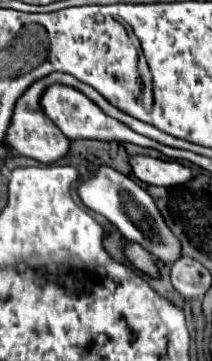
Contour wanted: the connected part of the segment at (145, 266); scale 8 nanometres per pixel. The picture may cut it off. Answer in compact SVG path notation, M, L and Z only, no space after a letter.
M127 241L127 245L123 247L123 255L127 257L127 261L141 273L153 277L153 279L159 279L161 277L161 269L155 261L153 255L149 255L147 249L143 249L139 243L133 243L133 241Z

